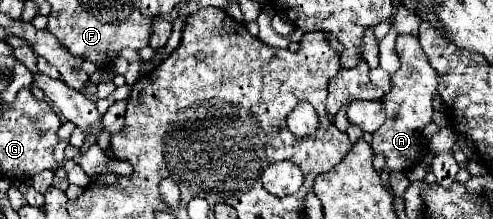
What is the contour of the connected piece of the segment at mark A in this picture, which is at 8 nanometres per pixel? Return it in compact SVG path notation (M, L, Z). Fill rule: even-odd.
M399 35L395 51L401 61L401 69L391 77L391 91L381 99L387 113L387 121L377 133L373 133L373 143L371 143L373 153L385 157L385 167L383 167L385 173L411 169L419 163L421 155L425 155L427 143L423 137L423 129L427 123L431 123L433 117L431 101L437 87L437 71L429 65L427 55L421 51L417 37Z

